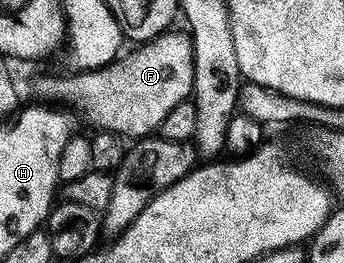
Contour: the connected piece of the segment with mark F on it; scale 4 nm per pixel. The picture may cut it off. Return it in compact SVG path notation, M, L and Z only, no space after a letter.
M168 29L148 43L136 46L132 55L124 54L110 66L71 75L41 76L39 95L43 99L40 100L62 105L72 112L80 111L85 122L115 135L146 137L158 132L165 117L177 105L188 102L194 89L192 38L186 30L175 30Z

